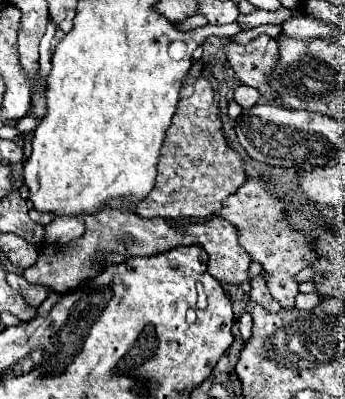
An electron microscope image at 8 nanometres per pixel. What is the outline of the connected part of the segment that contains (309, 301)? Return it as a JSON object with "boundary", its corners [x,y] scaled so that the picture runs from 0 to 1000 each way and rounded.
{"boundary":[[[861,734],[855,739],[855,769],[872,779],[901,779],[919,764],[925,744],[919,734]]]}

